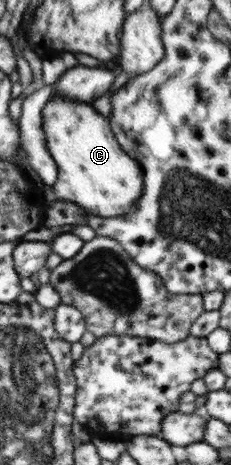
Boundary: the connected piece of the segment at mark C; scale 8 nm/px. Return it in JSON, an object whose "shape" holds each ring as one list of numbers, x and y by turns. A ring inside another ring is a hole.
{"shape":[[51,97,43,108,43,129,47,147,58,167,58,178,53,188,57,197,76,203,89,214,99,217,119,217,131,213,144,193,144,170,137,160,128,154,116,141,111,120,103,117,88,103,65,100,64,97]]}

